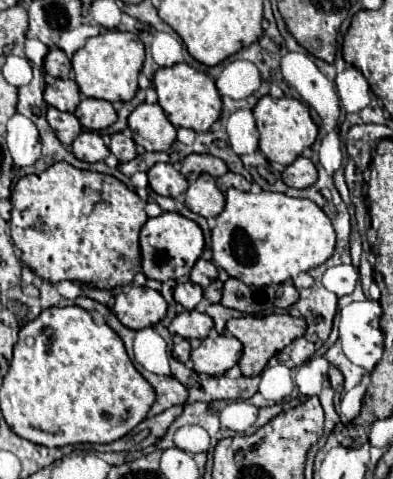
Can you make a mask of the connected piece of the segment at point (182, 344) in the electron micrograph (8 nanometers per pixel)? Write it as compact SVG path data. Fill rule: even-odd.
M177 336L177 338L175 338L175 346L173 346L173 356L175 356L179 362L187 362L187 360L189 360L189 354L191 354L189 340Z

